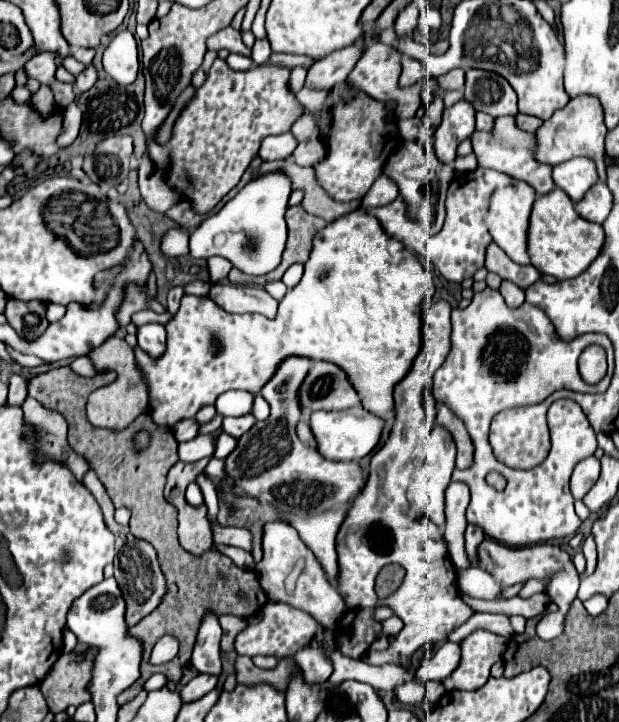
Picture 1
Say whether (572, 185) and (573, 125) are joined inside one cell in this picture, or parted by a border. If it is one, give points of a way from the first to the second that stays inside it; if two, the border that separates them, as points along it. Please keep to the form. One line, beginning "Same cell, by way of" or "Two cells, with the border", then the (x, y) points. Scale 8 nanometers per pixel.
Two cells, with the border (552, 166), (558, 165), (559, 163), (570, 161), (575, 157), (586, 157), (588, 158), (588, 160), (593, 160), (595, 162), (598, 171), (599, 181)

